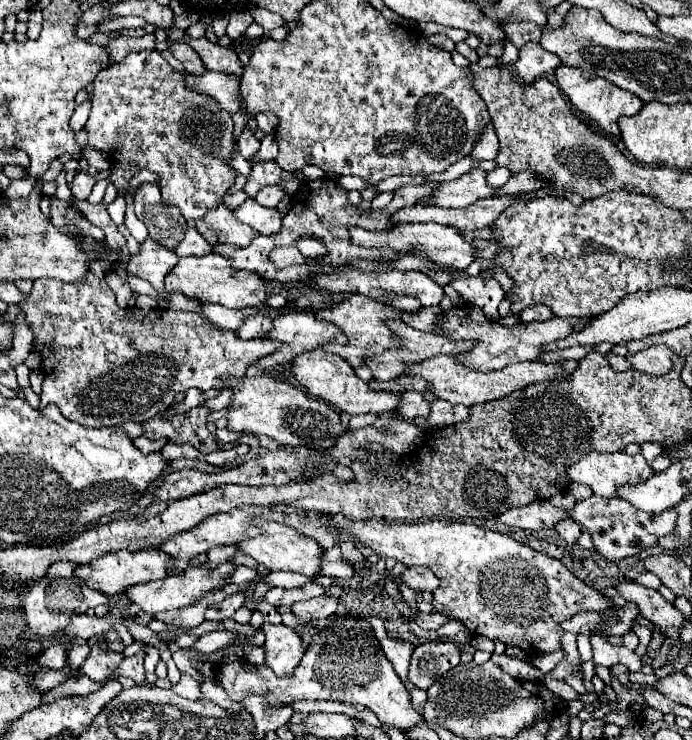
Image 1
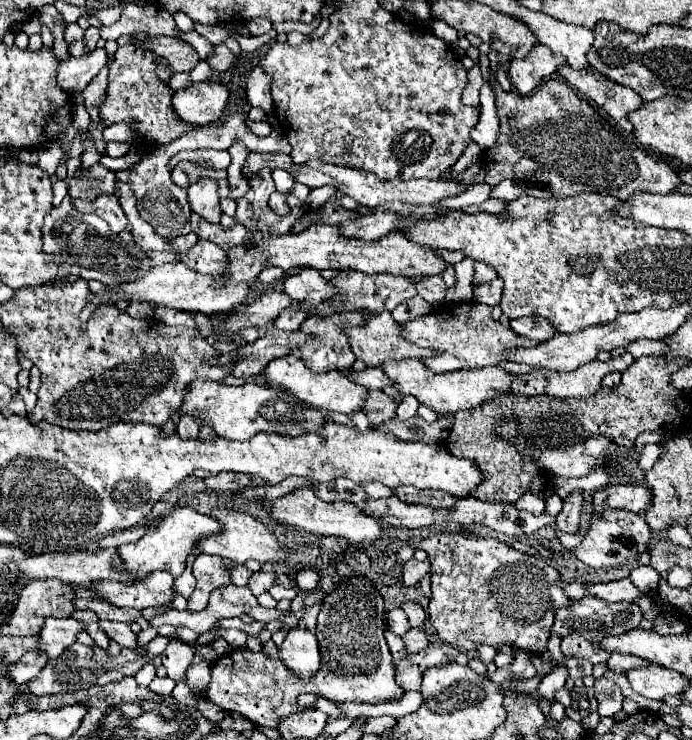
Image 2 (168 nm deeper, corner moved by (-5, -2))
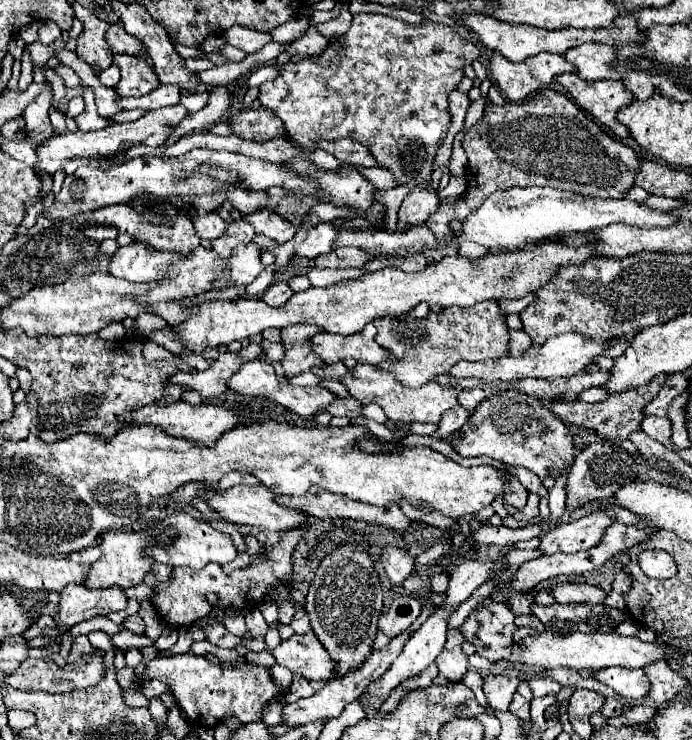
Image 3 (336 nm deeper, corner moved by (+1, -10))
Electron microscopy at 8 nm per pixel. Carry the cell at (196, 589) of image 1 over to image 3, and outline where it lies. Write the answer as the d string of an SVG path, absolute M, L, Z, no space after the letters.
M66 586L60 592L60 602L56 608L56 626L72 628L84 620L100 614L110 614L126 608L124 590L118 586L106 590L88 590L86 586Z

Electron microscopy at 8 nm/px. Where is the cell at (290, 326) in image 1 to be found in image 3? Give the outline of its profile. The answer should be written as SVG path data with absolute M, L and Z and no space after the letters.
M248 344L240 352L226 350L220 354L220 358L214 364L210 364L208 370L204 370L204 372L176 372L170 378L170 384L178 384L188 390L196 390L206 400L220 396L226 392L226 380L232 378L232 374L238 370L238 366L248 360L258 358L260 350L256 350L256 348L260 348L260 346Z

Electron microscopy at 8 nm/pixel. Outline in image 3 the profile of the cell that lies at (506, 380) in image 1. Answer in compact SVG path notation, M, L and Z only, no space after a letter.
M356 364L350 374L340 376L338 380L346 386L350 396L356 398L362 406L378 404L384 410L386 418L392 420L392 422L404 422L404 424L434 422L434 424L438 424L442 414L458 404L454 388L442 388L436 382L428 382L422 388L416 388L416 390L404 388L390 372L384 372L384 370L380 370L378 366L372 366L372 364Z

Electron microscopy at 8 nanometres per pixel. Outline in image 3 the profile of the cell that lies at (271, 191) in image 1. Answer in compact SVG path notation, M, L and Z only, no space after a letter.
M254 210L252 214L246 214L242 218L254 226L256 234L264 234L270 240L276 240L278 244L292 240L292 236L296 232L296 228L288 220L280 218L278 214L274 214L270 210Z

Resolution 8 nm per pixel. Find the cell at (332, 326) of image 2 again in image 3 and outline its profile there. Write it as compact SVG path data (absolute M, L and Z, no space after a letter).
M308 324L286 326L284 330L280 330L282 346L284 346L284 358L280 364L284 368L286 378L292 378L304 370L312 370L314 366L324 364L308 344L308 336L314 336L318 332L320 330L316 326L308 326Z

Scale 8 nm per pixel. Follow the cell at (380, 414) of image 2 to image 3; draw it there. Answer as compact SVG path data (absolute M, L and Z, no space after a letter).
M336 398L336 402L328 404L326 406L326 412L330 416L346 416L346 418L356 418L356 416L362 416L360 414L360 404L354 400L354 398Z

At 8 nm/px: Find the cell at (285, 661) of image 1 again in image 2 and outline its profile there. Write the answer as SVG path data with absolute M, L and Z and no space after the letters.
M292 628L282 646L278 646L278 652L280 660L286 662L286 668L298 674L298 678L310 678L320 668L316 636L306 628Z

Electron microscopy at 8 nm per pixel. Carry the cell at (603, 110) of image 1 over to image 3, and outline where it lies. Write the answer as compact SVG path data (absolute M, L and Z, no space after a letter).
M560 74L558 82L570 92L570 96L574 98L574 102L590 112L594 118L600 120L600 124L608 126L610 130L618 130L618 138L626 138L628 130L624 126L616 124L616 112L630 104L634 98L632 94L626 90L626 86L618 80L596 80L596 82L586 82L582 78L578 78L578 74Z

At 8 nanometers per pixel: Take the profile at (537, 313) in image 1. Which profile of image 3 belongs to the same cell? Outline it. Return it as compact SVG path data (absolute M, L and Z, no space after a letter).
M510 330L510 342L508 344L510 344L508 346L508 356L520 356L530 348L532 340L524 330Z

